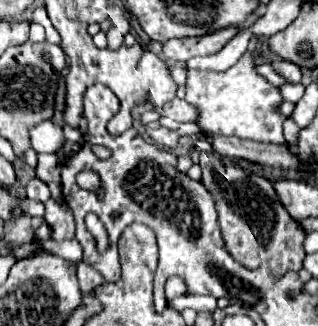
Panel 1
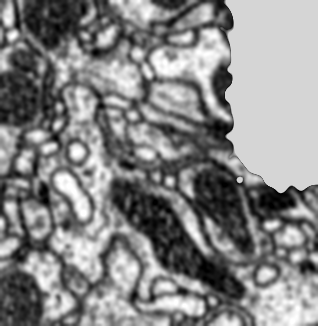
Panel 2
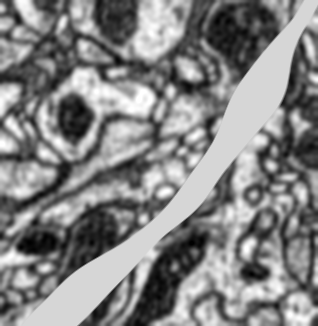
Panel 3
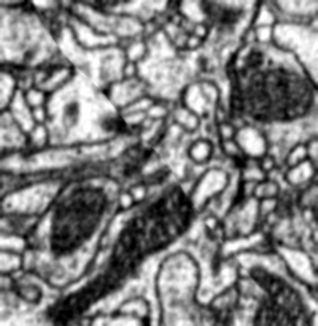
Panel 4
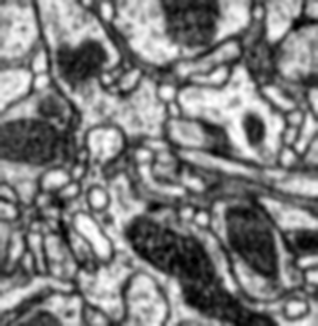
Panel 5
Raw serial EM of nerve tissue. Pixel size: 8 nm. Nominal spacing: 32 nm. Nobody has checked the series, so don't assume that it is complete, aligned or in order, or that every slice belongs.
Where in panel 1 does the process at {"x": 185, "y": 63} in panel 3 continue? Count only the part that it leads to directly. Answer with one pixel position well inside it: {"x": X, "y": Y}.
{"x": 114, "y": 38}

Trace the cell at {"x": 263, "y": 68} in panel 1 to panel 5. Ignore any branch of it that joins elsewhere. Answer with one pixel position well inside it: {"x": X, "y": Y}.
{"x": 275, "y": 95}

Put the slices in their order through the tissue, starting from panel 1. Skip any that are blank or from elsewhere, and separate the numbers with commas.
1, 4, 5, 2, 3

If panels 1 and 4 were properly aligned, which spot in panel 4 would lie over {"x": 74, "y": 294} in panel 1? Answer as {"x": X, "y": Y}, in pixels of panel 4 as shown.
{"x": 242, "y": 313}

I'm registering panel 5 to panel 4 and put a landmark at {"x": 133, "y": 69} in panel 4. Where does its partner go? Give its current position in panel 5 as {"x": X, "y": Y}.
{"x": 171, "y": 109}

